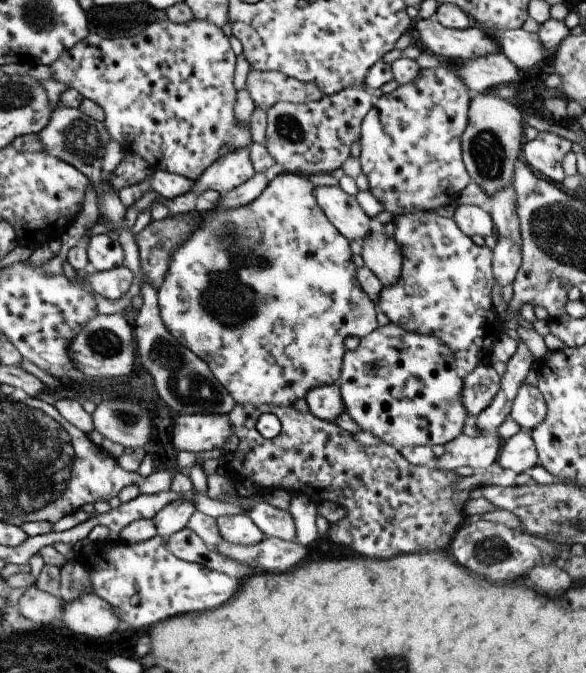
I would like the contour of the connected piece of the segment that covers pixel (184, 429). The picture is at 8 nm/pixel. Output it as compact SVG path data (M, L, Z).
M189 414L180 415L174 419L173 444L179 451L193 452L195 455L202 451L222 449L231 434L235 434L227 415L221 414Z

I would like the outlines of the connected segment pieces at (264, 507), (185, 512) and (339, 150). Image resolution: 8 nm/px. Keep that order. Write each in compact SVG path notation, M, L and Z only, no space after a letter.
M259 500L248 506L246 515L252 518L252 522L266 534L266 537L276 537L286 541L294 541L296 538L296 524L287 510L280 510L271 504Z
M176 498L174 502L166 504L153 518L158 536L167 539L182 530L187 526L194 511L196 511L196 506L190 498L182 498L182 500Z
M350 87L306 104L277 102L265 110L268 122L265 146L286 173L309 176L332 173L350 158L352 144L360 142L362 120L370 112L374 99L371 91Z

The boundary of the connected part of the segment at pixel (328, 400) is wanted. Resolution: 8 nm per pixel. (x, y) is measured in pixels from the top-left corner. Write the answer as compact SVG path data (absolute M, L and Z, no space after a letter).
M337 384L330 386L316 386L305 396L309 411L316 418L335 423L336 418L346 412L340 388Z

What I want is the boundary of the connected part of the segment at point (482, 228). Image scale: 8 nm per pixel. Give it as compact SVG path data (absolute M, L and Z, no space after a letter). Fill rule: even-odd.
M456 203L453 219L460 227L460 230L470 238L475 235L486 238L486 236L493 236L495 234L492 217L480 206Z

